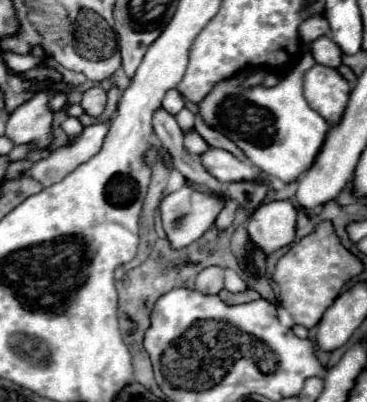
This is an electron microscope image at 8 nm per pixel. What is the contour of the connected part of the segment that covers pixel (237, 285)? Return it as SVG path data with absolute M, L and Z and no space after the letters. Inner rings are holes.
M225 269L225 289L231 291L231 293L245 291L247 289L247 283L233 269Z

